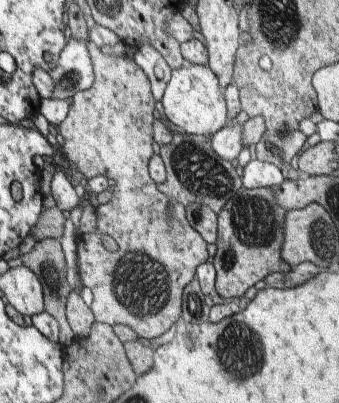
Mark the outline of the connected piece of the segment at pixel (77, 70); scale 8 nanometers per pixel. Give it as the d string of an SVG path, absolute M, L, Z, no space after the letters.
M70 38L58 57L58 65L48 71L54 81L52 99L66 100L94 83L94 71L86 41Z

